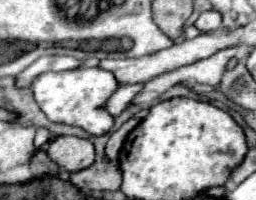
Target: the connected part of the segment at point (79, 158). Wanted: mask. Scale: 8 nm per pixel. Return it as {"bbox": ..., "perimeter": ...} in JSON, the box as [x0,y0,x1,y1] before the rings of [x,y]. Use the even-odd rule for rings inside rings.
{"bbox":[47,137,95,173],"perimeter":[[[55,137],[47,153],[59,167],[67,169],[69,173],[83,171],[95,161],[93,143],[81,137]]]}

